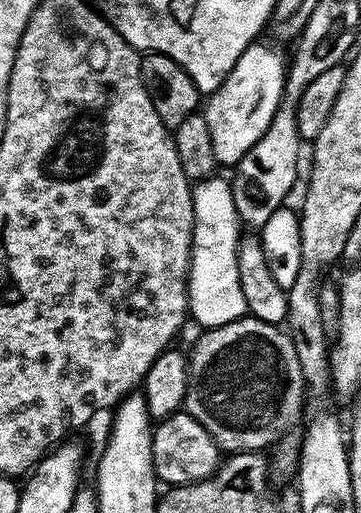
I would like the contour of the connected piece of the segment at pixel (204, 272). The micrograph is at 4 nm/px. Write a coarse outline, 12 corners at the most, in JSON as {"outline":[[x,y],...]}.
{"outline":[[198,179],[187,267],[203,328],[248,313],[228,179]]}

